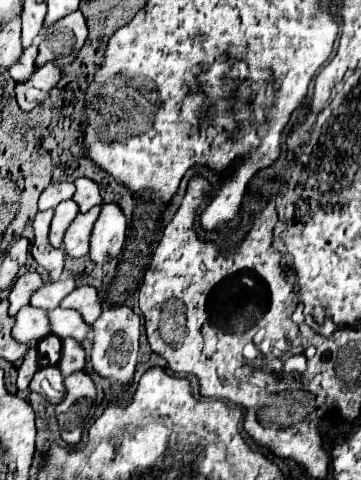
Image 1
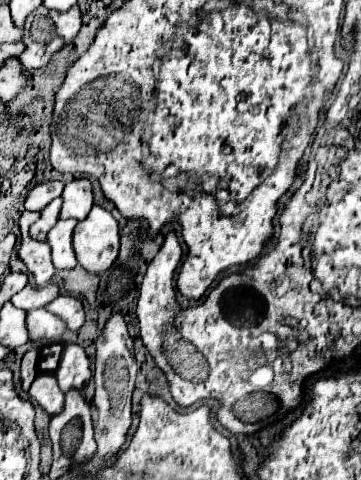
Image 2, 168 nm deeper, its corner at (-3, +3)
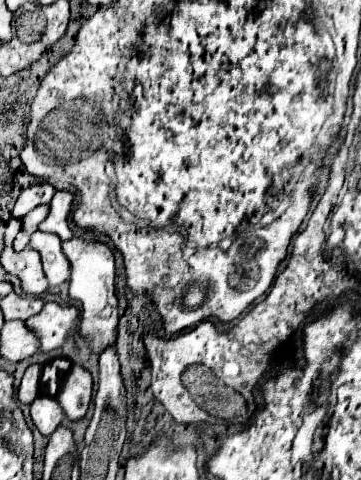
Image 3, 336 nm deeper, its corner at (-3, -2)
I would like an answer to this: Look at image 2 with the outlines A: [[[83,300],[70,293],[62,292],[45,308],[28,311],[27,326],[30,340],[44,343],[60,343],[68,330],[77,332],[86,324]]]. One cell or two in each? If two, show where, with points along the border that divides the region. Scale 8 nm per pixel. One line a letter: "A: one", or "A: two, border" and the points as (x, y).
A: two, border (44, 308), (58, 315), (66, 323), (68, 329)

